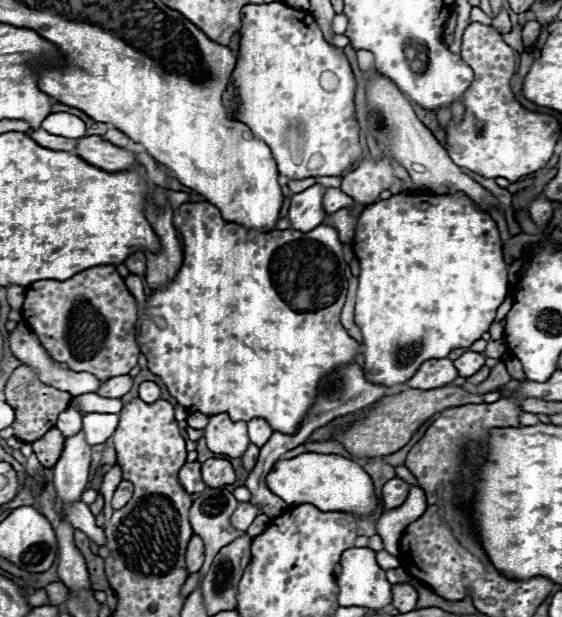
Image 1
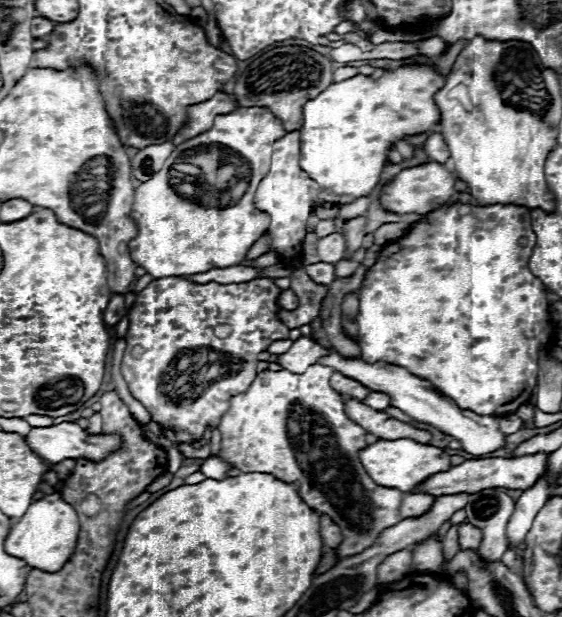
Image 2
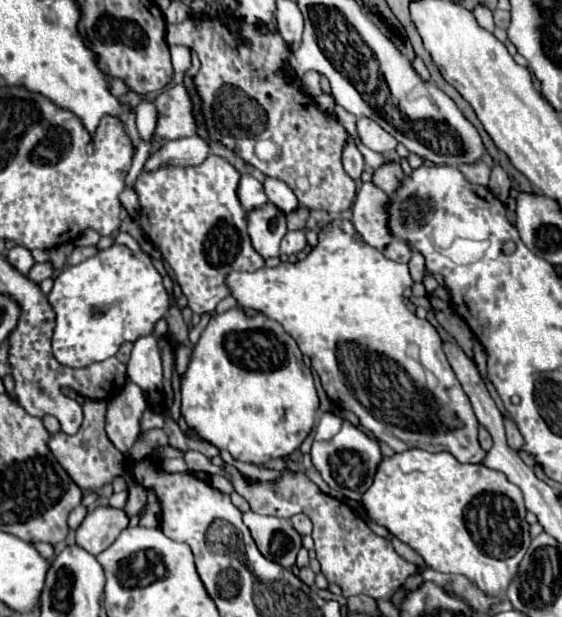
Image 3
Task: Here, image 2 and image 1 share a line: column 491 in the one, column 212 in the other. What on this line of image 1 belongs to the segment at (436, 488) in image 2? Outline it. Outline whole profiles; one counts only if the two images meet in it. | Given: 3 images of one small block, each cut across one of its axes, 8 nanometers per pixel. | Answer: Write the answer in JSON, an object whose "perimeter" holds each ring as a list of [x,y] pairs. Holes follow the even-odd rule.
{"perimeter":[[[210,458],[202,462],[202,480],[208,488],[222,488],[226,484],[232,484],[236,480],[236,474],[228,460]]]}

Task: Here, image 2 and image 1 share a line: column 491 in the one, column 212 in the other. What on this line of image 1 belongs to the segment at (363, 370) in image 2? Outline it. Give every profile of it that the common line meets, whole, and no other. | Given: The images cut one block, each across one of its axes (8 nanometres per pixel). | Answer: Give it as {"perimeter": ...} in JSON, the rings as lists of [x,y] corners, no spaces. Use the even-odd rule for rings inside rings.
{"perimeter":[[[214,414],[208,418],[204,440],[214,454],[226,454],[230,458],[240,458],[250,444],[246,422],[232,422],[226,414]]]}

